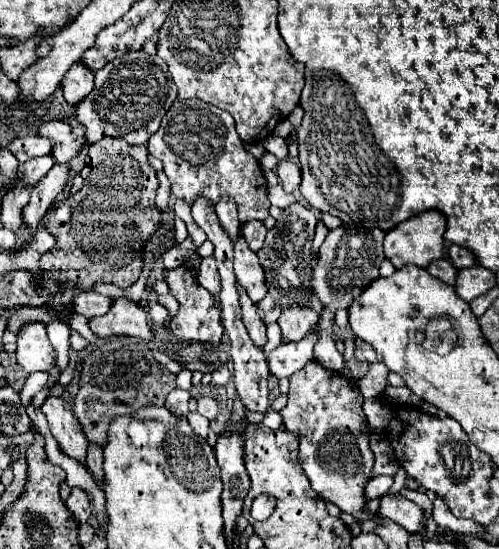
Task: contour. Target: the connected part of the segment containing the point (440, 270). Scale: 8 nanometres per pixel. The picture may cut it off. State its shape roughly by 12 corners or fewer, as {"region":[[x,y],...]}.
{"region":[[445,259],[427,265],[429,275],[455,285],[457,269]]}

